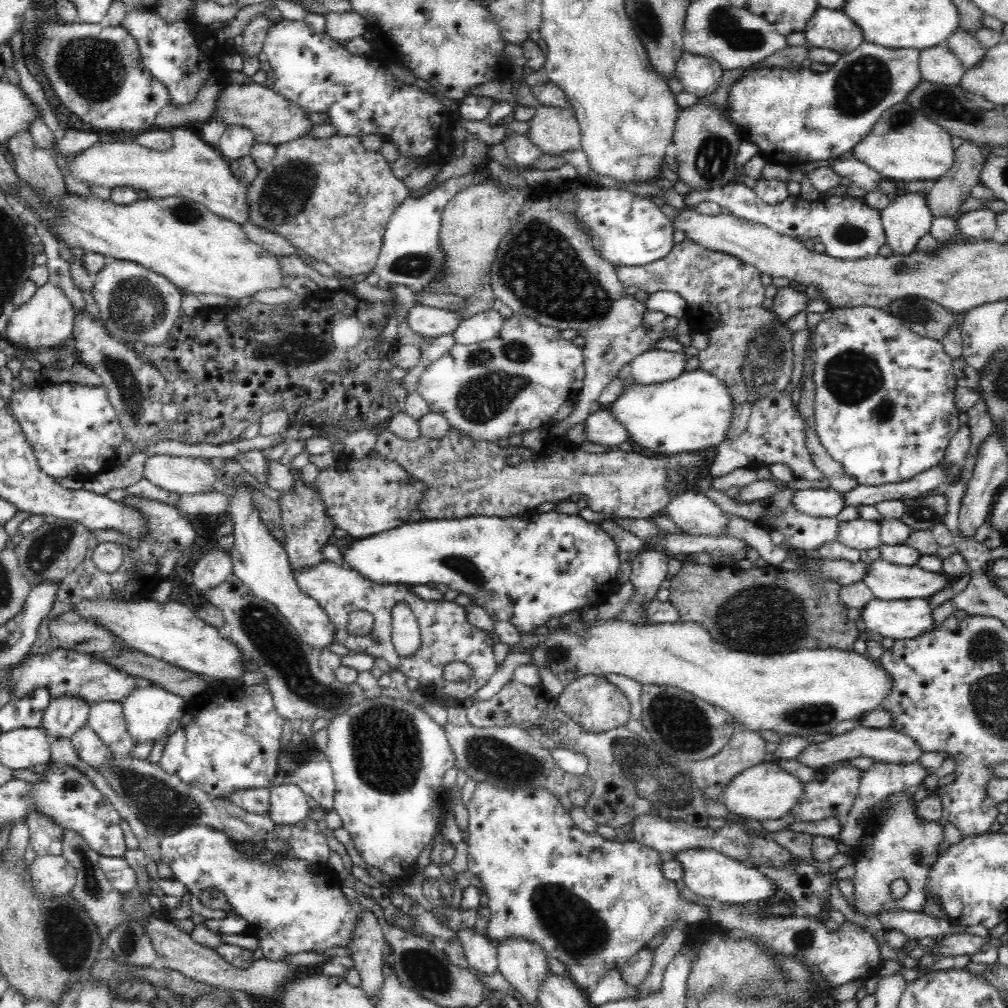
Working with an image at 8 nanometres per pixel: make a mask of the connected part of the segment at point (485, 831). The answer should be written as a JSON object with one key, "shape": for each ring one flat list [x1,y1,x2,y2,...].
{"shape":[[479,782,467,809,469,812,468,838,466,838,467,866,469,872,478,877,487,889,486,893,491,912,487,937,490,940,498,939,499,941,504,939,524,939,540,945,550,958,557,958,566,966,567,973,577,986,591,989,604,976,604,972,608,972,610,968,622,968,629,958,632,958,642,949,646,942,654,937,656,932,660,932,660,930,668,930,669,932,676,920,684,920,688,926,693,926,701,921,708,922,708,911,704,907,700,907,696,903,690,903,690,901,684,901,680,897,679,888,674,884,674,881,662,877,660,867,662,867,663,862,659,853,636,841,620,843,604,839,597,832,585,833,580,831,572,821,570,813,566,812,560,804,559,798,544,789,536,787,535,789,506,791,498,790,490,783]]}

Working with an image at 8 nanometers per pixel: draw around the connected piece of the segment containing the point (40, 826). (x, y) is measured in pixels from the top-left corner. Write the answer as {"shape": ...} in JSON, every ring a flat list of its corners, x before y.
{"shape":[[32,811,26,820,29,844,37,856,62,856,64,830,44,815]]}

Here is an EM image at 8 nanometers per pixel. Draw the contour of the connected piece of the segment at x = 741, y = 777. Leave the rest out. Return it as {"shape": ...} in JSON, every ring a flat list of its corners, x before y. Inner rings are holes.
{"shape":[[771,757,756,766,748,767,736,774,724,788,722,798,726,810,736,819,780,819,802,796,802,782,797,777,783,771]]}

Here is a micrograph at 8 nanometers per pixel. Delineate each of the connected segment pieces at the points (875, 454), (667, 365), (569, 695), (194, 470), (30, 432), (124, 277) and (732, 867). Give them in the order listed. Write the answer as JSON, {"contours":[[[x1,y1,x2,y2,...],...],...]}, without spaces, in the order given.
{"contours":[[[873,306,842,307,840,309,828,309,822,313,821,320,815,328,813,348,815,362,813,364,813,379,816,384,814,396,814,414,816,419,817,437,828,454,839,464,848,477,854,478,856,483,864,486,880,486,885,484,898,484,910,480,917,474,936,466,949,445,950,439,958,432,959,410,954,405,954,390,957,387,957,379,953,367,952,357,943,349,943,344,936,339,920,336,912,332,900,319,889,312]],[[650,349,631,360,630,380,648,385,662,383,680,376,686,356,682,352]],[[586,675,564,684,556,697,556,704,567,718,574,720,584,733,597,735,616,728,628,727,632,720,631,707,624,692,604,677]],[[153,455,146,461,143,476,152,484,159,486,162,490,178,493,179,495,208,494,218,491,214,483,220,480,216,477,216,470,212,467,210,458,176,456,170,455]],[[41,380,33,388,13,392,11,403,40,470,48,476,54,479,66,476,83,479,116,463,116,449,125,438,102,385,49,384]],[[105,259,104,266,92,280,92,296,98,306,96,320,102,323,108,335,128,345,142,342,145,346,163,345,174,323,182,315,181,298,184,290,172,284,165,276,148,270,136,262]],[[690,848,681,850,674,856,674,859,682,865,683,886,698,896,732,904,756,902,756,900,768,901,768,898,779,897,776,883,772,883,770,879,760,874,760,871,756,871,754,867,741,861,723,856,715,850]]]}

